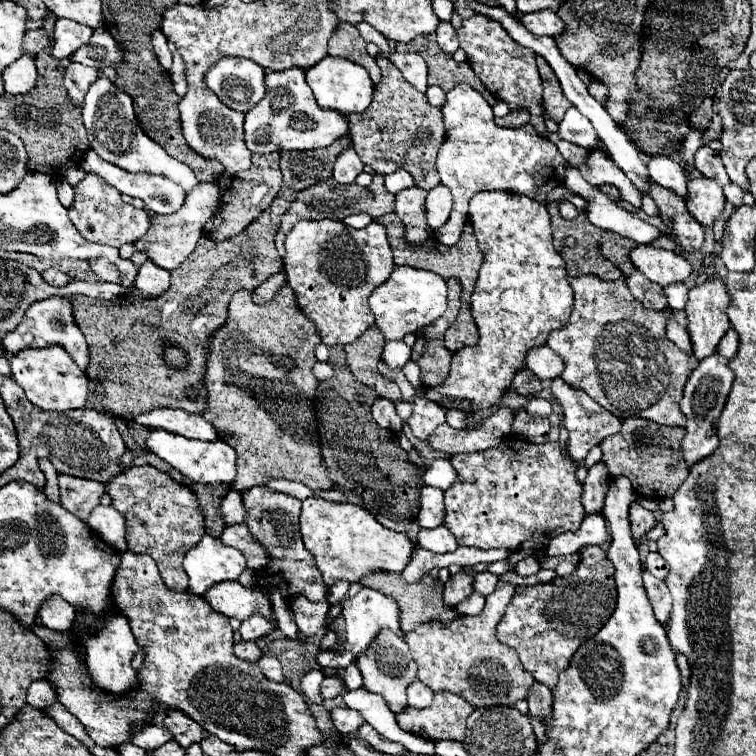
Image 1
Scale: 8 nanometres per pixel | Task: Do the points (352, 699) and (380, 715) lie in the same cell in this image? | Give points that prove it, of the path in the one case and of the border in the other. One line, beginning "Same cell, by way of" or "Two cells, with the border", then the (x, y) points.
Same cell, by way of (366, 703)

